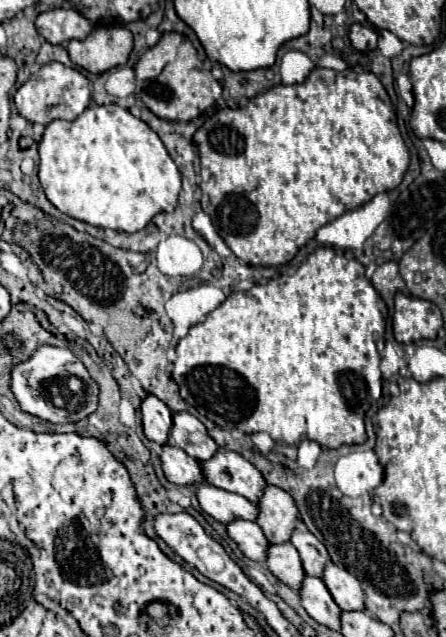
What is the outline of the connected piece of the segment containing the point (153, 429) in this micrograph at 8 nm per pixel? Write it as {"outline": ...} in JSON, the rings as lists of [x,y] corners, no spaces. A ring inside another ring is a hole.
{"outline":[[[147,393],[145,399],[141,401],[141,423],[143,423],[145,437],[149,441],[163,445],[167,443],[167,435],[173,423],[173,413],[163,401]]]}

